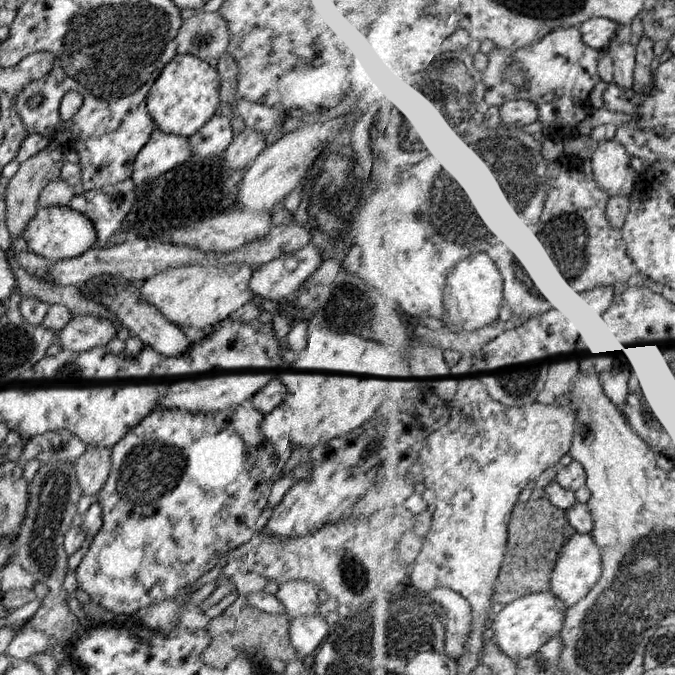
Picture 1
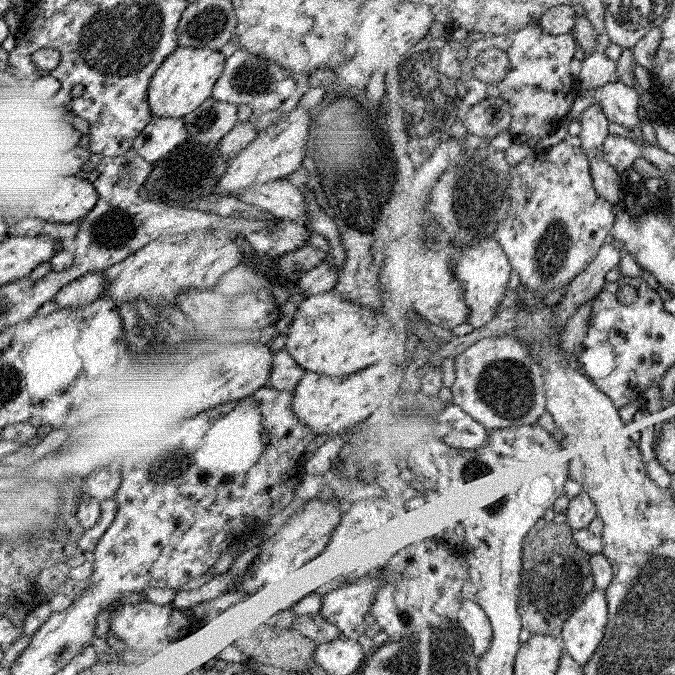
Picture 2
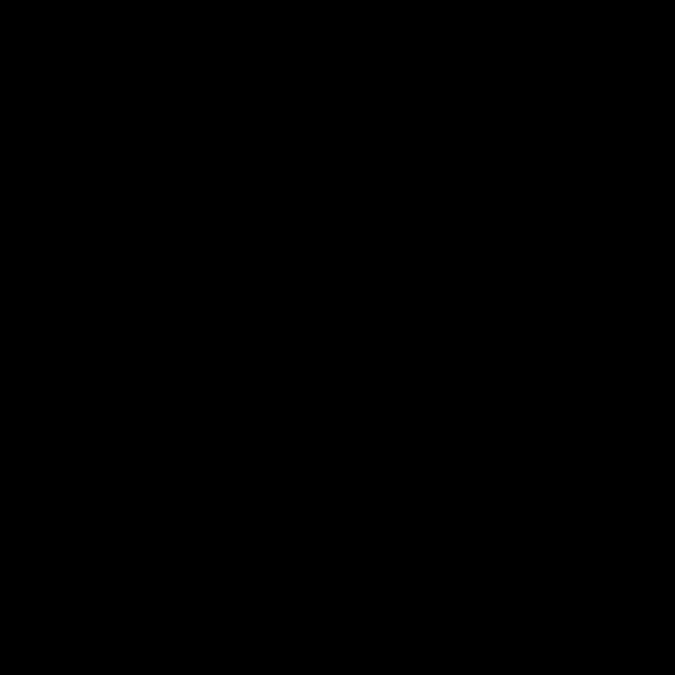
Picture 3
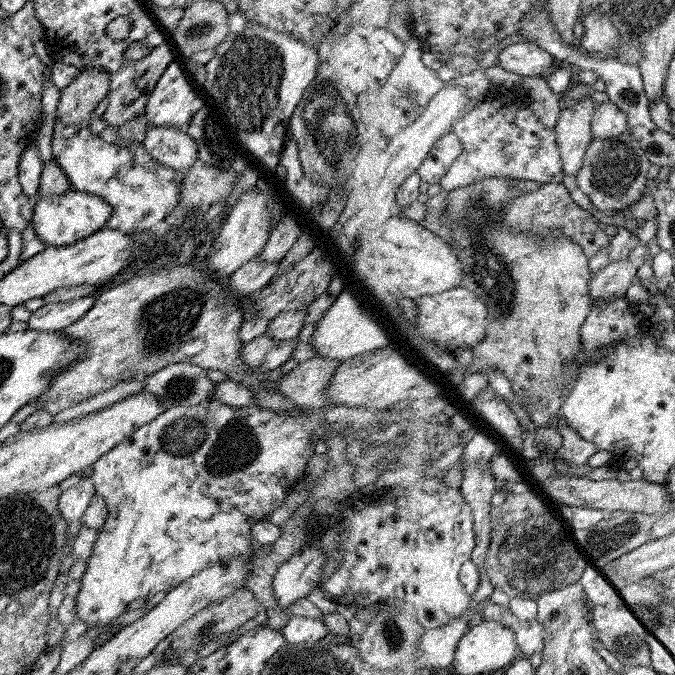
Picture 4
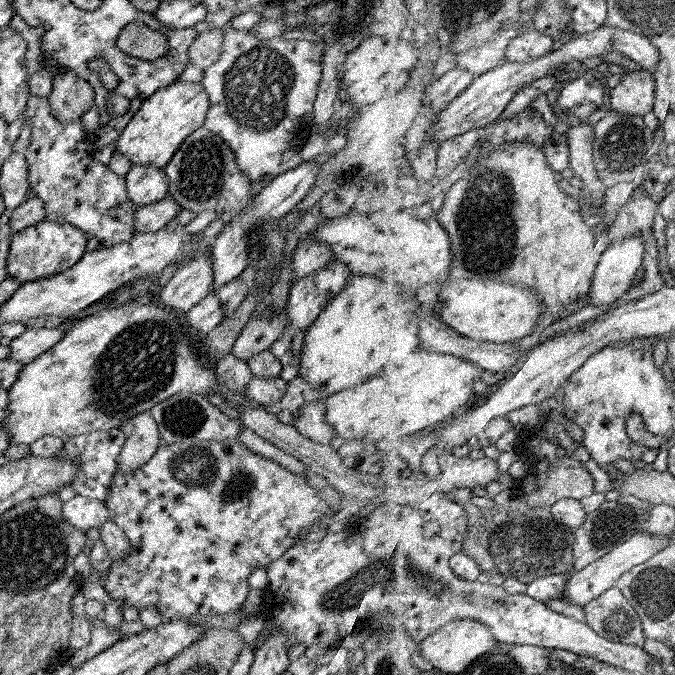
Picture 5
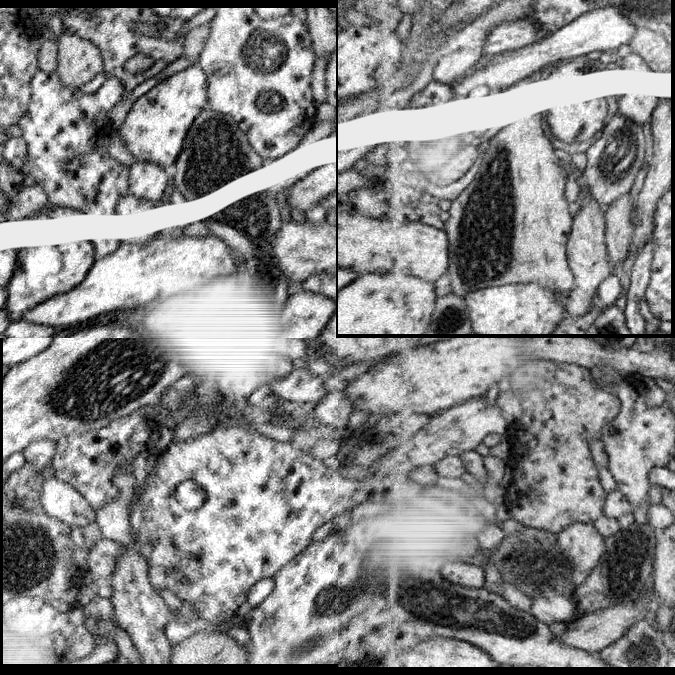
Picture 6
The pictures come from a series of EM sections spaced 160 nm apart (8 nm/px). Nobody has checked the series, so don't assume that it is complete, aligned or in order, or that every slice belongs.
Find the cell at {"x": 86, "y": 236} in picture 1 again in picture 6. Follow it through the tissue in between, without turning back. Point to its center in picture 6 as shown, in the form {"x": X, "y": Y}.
{"x": 58, "y": 264}

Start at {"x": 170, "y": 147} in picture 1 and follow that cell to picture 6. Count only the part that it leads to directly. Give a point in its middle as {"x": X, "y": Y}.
{"x": 148, "y": 181}

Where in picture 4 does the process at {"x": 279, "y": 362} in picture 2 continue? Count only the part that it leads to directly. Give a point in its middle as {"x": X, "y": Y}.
{"x": 304, "y": 381}

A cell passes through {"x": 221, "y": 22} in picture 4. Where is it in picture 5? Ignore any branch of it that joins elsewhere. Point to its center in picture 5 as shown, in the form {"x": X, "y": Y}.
{"x": 206, "y": 49}

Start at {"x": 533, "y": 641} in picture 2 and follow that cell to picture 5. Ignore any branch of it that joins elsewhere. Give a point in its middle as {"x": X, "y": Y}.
{"x": 453, "y": 649}

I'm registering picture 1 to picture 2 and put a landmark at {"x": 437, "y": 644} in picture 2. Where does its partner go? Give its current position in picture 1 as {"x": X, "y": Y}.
{"x": 391, "y": 629}

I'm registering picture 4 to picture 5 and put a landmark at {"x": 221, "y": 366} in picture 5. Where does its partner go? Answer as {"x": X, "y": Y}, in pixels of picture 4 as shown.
{"x": 230, "y": 343}

